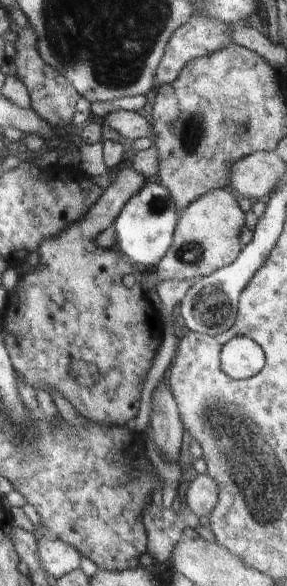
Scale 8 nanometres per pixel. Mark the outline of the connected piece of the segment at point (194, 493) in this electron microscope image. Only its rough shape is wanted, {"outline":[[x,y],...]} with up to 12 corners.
{"outline":[[197,474],[185,493],[186,504],[208,515],[217,502],[216,480]]}

